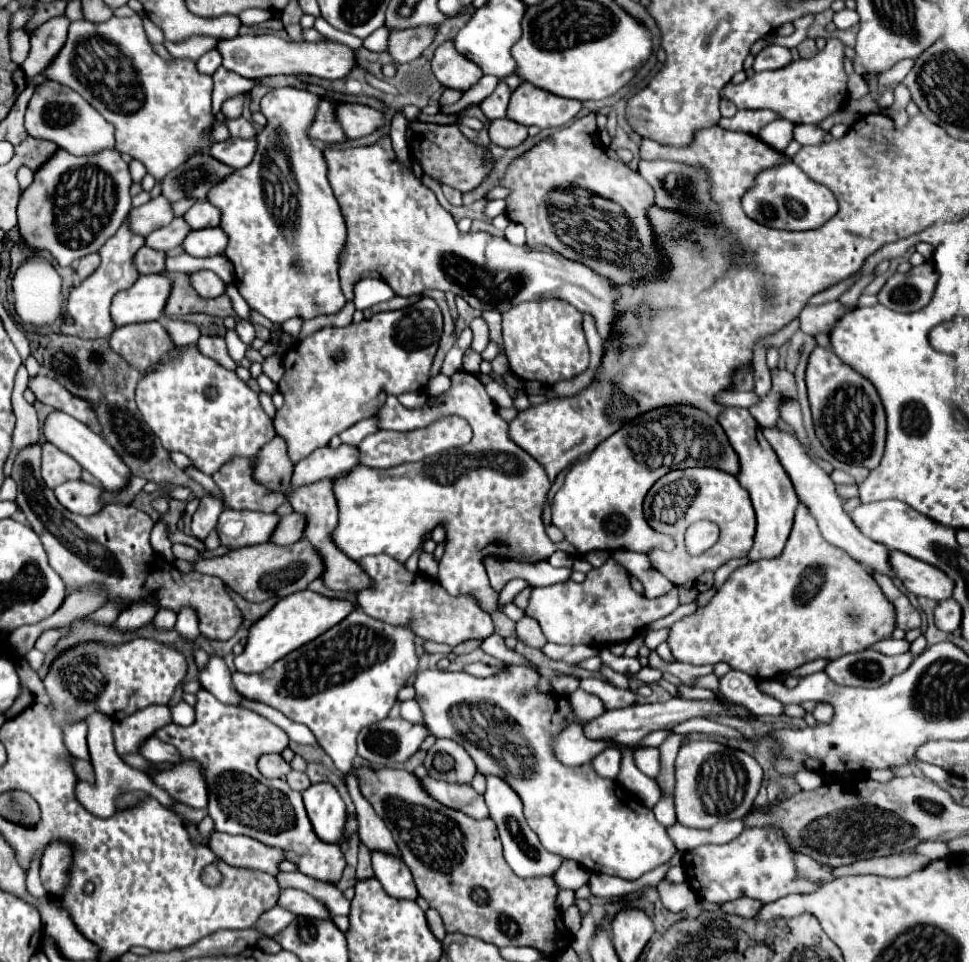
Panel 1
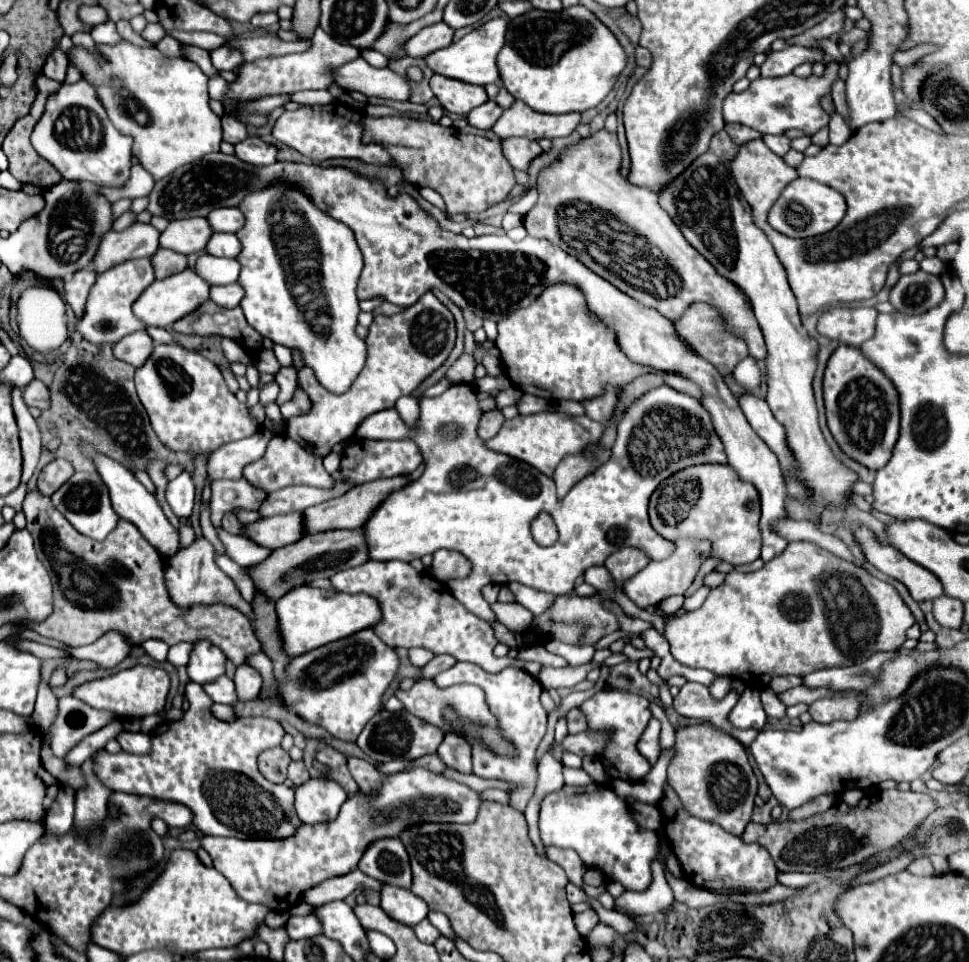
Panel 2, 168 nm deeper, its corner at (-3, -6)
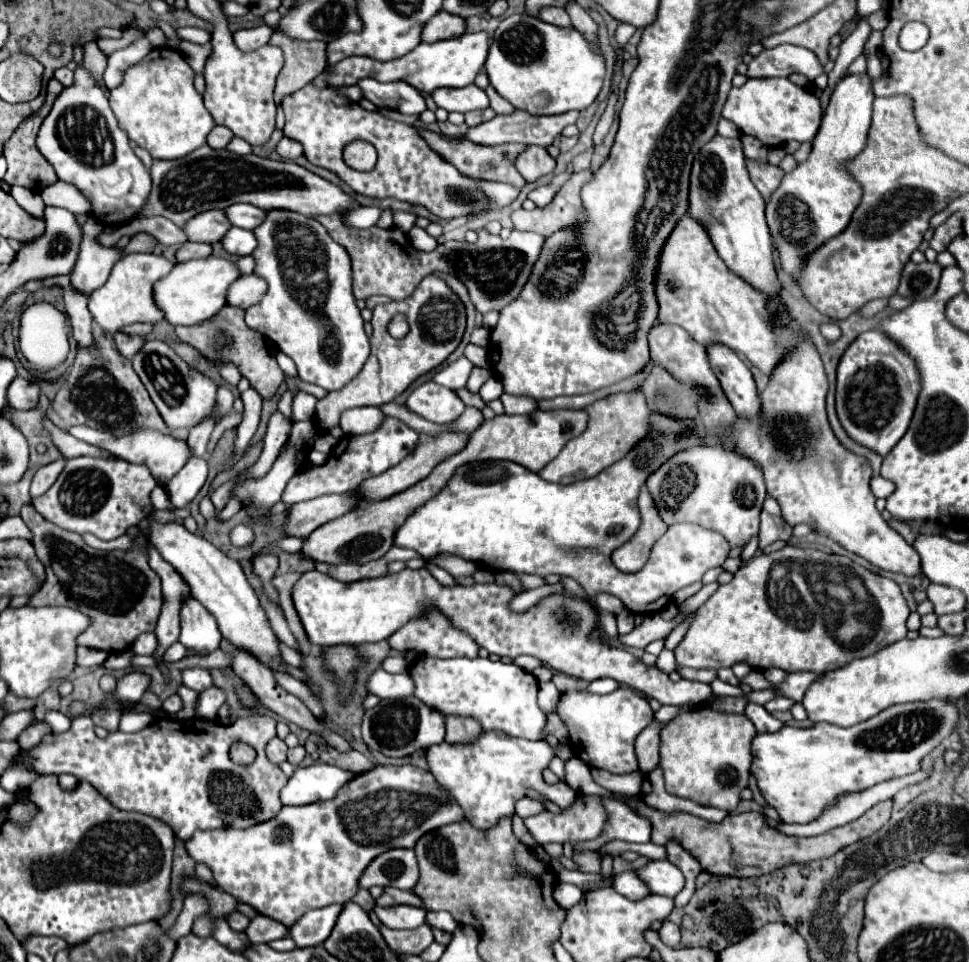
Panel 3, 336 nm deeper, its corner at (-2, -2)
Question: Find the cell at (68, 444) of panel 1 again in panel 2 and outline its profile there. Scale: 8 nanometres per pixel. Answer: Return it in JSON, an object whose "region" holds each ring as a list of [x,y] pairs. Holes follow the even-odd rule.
{"region":[[[84,444],[84,454],[94,458],[96,470],[102,476],[102,480],[106,482],[108,490],[110,490],[110,500],[112,500],[112,506],[114,506],[116,514],[120,518],[132,522],[140,530],[140,534],[156,548],[156,552],[160,552],[160,556],[164,556],[164,558],[176,556],[182,550],[178,528],[174,528],[168,522],[168,518],[164,516],[156,498],[134,478],[134,474],[128,468],[124,468],[122,464],[116,464],[116,460],[108,460],[108,456],[100,456],[98,452],[92,452],[92,448],[88,448],[88,444]]]}

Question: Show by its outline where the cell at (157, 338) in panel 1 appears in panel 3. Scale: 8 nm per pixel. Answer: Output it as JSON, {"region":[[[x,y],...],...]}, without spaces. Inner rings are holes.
{"region":[[[117,332],[113,336],[113,340],[115,340],[115,348],[127,358],[133,358],[135,352],[139,352],[139,348],[145,344],[145,340],[141,336],[131,336],[125,332]]]}

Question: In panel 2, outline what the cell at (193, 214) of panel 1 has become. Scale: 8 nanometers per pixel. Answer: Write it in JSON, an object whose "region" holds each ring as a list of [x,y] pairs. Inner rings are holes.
{"region":[[[218,208],[208,214],[214,232],[238,232],[244,226],[244,214],[240,208]]]}

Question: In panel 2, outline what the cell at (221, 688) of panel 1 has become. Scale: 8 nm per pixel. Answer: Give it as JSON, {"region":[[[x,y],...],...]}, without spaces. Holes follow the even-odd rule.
{"region":[[[196,640],[192,644],[190,662],[186,668],[192,682],[208,684],[216,680],[216,676],[224,674],[224,664],[226,664],[226,656],[218,646],[214,646],[208,640]]]}

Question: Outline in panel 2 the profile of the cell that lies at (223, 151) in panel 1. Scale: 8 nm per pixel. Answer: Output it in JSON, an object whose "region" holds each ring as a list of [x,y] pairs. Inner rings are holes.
{"region":[[[248,136],[244,142],[236,144],[236,156],[248,164],[256,164],[256,166],[274,164],[276,154],[278,154],[278,148],[274,144],[268,144],[256,136]]]}

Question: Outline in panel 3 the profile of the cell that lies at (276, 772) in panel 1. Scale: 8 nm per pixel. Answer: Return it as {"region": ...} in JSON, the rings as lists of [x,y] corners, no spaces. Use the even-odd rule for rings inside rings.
{"region":[[[273,738],[273,740],[267,744],[265,752],[267,752],[267,758],[271,760],[271,764],[275,764],[275,766],[281,766],[281,764],[287,760],[287,746],[285,746],[285,742],[279,740],[279,738]]]}

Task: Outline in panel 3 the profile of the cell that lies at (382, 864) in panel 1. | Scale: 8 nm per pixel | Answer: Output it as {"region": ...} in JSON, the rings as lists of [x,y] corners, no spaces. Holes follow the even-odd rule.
{"region":[[[397,904],[397,906],[387,906],[387,908],[375,906],[373,910],[387,928],[411,930],[425,922],[425,910],[417,906],[407,906],[407,904]]]}

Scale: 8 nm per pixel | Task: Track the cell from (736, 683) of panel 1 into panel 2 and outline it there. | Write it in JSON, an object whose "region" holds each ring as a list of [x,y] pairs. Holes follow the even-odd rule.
{"region":[[[686,682],[680,688],[680,694],[674,698],[674,710],[680,716],[686,718],[706,718],[710,720],[716,728],[724,730],[745,746],[750,746],[758,735],[758,731],[753,729],[735,729],[728,721],[728,714],[738,700],[736,692],[728,692],[724,700],[714,700],[708,692],[706,686],[696,684],[696,682]]]}

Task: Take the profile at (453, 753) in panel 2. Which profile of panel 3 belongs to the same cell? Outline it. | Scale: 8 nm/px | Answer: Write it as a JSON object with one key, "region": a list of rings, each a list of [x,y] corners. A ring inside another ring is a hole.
{"region":[[[447,718],[445,740],[451,744],[467,744],[479,736],[481,726],[473,718]]]}

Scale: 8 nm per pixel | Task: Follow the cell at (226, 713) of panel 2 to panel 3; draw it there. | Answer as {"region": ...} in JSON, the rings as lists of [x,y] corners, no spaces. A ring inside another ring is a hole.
{"region":[[[181,686],[181,688],[177,690],[177,694],[179,694],[181,700],[183,701],[183,709],[177,714],[174,714],[173,717],[179,719],[194,717],[197,708],[197,698],[199,698],[199,694],[197,694],[195,690],[187,688],[187,686]]]}

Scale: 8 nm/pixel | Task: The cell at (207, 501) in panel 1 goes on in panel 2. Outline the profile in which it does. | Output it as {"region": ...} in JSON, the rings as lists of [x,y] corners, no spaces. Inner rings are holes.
{"region":[[[198,538],[192,546],[184,548],[184,552],[180,552],[180,556],[166,562],[164,582],[166,582],[168,594],[172,596],[172,602],[182,610],[198,606],[198,604],[214,604],[214,602],[232,604],[234,608],[238,608],[250,620],[250,626],[254,630],[256,624],[254,624],[252,606],[240,596],[236,584],[216,566],[214,556],[216,556],[216,552],[214,552],[212,544],[206,538]]]}

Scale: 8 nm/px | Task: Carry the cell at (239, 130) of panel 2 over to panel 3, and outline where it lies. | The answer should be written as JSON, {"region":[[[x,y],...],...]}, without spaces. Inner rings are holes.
{"region":[[[215,126],[213,130],[211,130],[211,134],[207,136],[207,144],[211,146],[211,148],[225,148],[229,142],[231,142],[231,138],[233,138],[235,134],[231,132],[231,130],[227,130],[227,128],[223,128],[223,126]]]}

